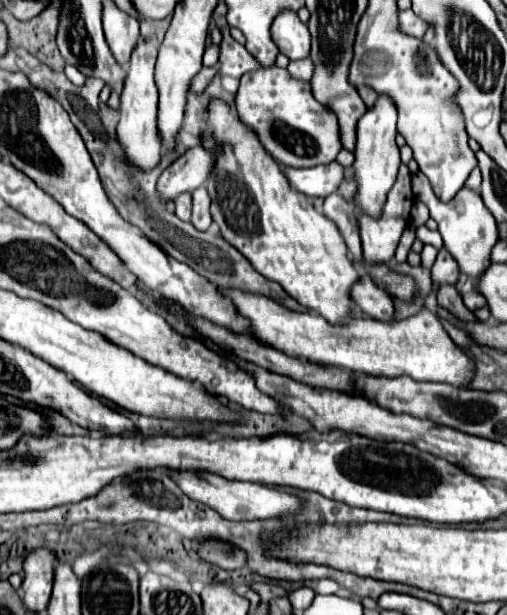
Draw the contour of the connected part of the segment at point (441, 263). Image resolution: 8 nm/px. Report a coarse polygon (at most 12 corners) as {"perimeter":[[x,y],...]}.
{"perimeter":[[441,249],[431,275],[435,291],[457,283],[457,261]]}

